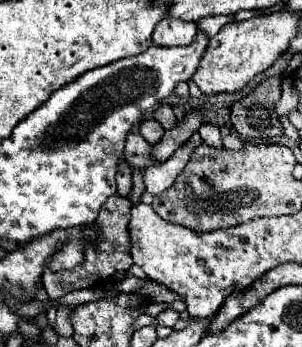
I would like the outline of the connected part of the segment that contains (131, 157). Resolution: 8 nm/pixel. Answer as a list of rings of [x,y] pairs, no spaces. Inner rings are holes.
[[[130,132],[126,136],[124,158],[130,164],[130,168],[136,168],[136,170],[146,170],[148,166],[158,164],[158,160],[152,158],[152,146],[138,132]]]

